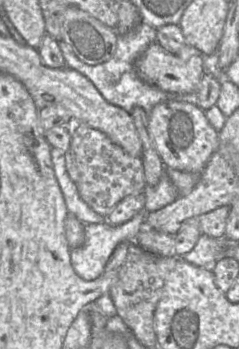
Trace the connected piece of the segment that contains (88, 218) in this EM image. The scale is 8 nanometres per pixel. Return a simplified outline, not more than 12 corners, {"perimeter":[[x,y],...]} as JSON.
{"perimeter":[[52,147],[55,176],[68,212],[85,224],[101,223],[106,217],[81,198],[67,173],[64,152]]}

